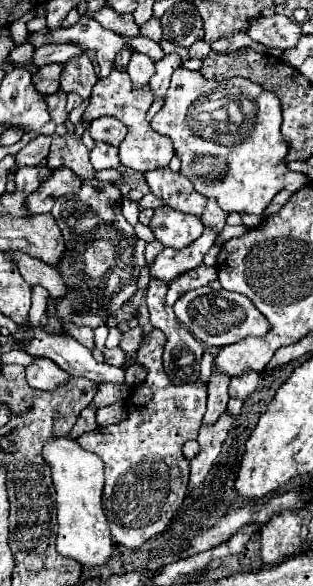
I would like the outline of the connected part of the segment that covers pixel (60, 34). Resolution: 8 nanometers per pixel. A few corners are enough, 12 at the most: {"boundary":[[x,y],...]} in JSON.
{"boundary":[[79,18],[69,28],[43,28],[27,36],[33,48],[75,44],[93,50],[101,66],[97,78],[107,78],[113,58],[125,40]]}

